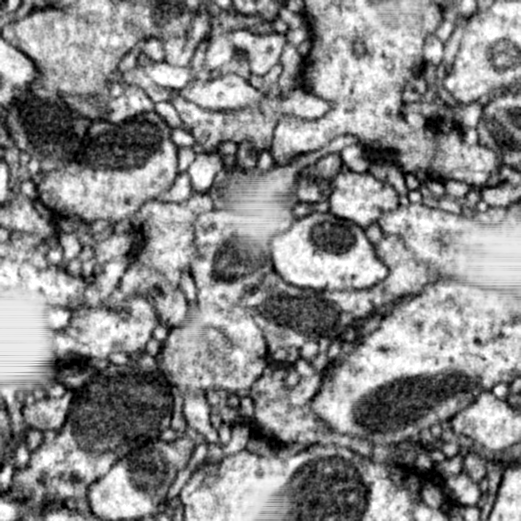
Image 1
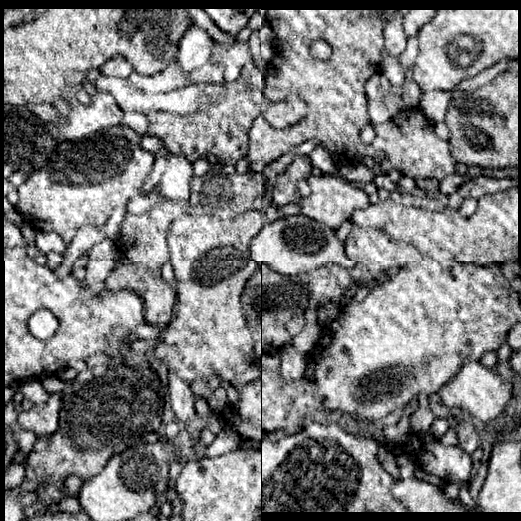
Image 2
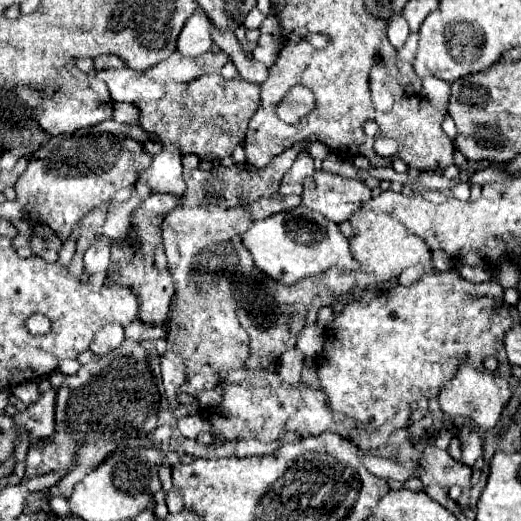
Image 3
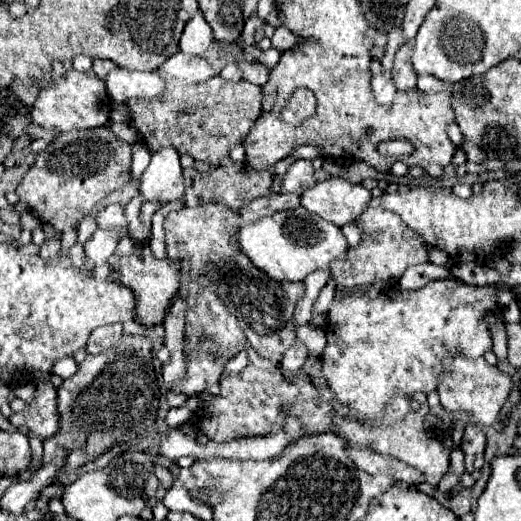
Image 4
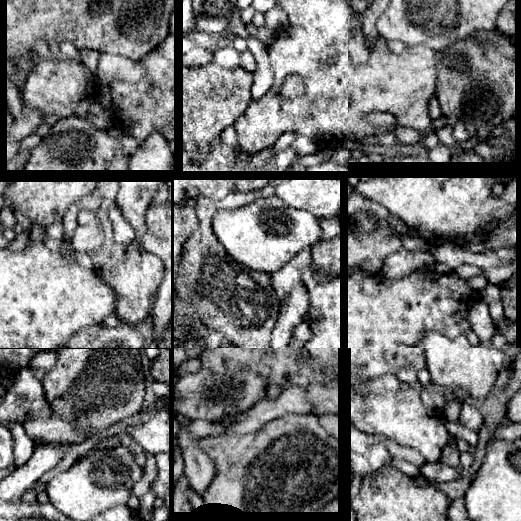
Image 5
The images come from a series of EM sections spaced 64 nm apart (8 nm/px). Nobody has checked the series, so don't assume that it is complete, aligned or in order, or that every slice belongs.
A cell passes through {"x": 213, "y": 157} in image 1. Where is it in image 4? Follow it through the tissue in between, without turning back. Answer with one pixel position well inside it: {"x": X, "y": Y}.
{"x": 161, "y": 183}

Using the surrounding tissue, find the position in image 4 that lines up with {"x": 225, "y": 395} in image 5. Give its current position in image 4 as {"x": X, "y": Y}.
{"x": 244, "y": 418}

